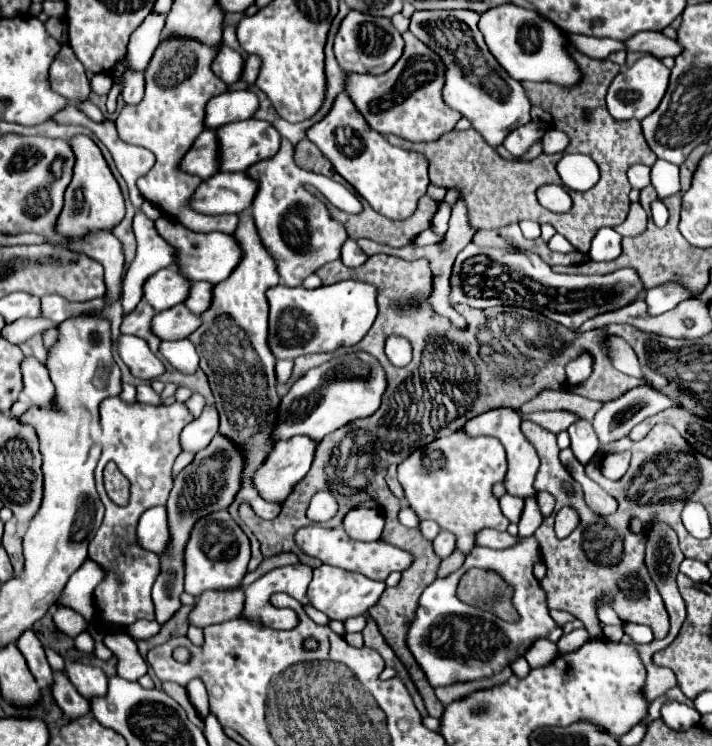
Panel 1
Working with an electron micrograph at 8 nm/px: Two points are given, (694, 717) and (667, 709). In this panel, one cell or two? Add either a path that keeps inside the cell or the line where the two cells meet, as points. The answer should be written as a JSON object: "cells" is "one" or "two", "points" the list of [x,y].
{"cells":"one","points":[[681,713]]}

